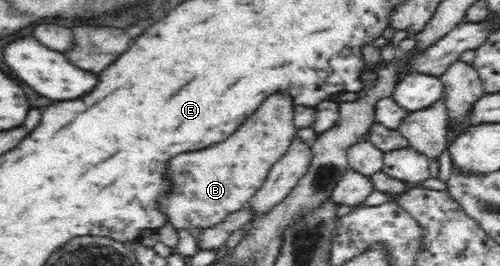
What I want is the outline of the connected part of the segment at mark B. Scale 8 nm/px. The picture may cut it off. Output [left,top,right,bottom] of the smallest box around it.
[165,93,297,236]

